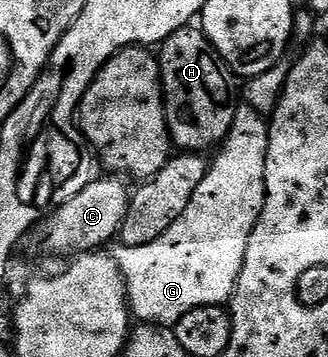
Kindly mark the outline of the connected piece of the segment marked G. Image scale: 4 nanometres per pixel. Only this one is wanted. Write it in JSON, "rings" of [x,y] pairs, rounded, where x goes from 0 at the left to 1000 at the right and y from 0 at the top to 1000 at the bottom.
{"rings":[[[750,294],[723,300],[704,361],[665,429],[637,457],[637,479],[607,507],[607,524],[558,585],[555,602],[524,625],[497,664],[473,664],[460,686],[375,689],[348,683],[345,728],[363,742],[390,821],[396,880],[433,908],[457,916],[524,919],[546,888],[610,860],[671,860],[695,852],[723,804],[741,731],[753,720],[753,686],[765,653],[802,597],[808,571],[808,454],[820,415],[820,350],[811,325]]]}

